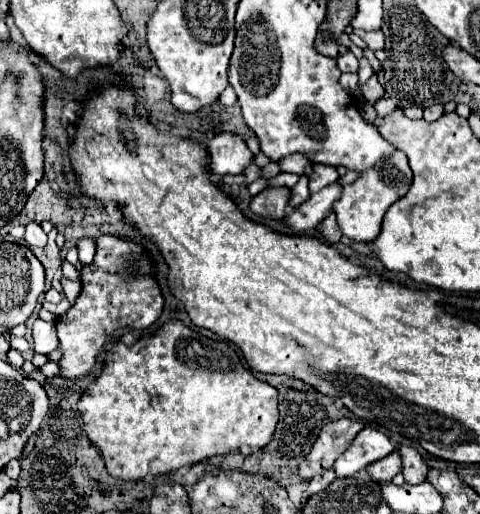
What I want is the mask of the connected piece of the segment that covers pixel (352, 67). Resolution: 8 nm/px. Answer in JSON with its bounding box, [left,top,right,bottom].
[337,51,359,73]

